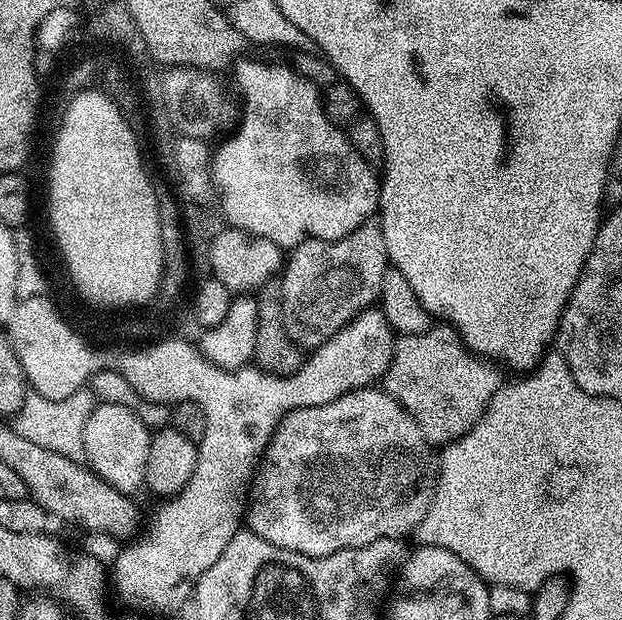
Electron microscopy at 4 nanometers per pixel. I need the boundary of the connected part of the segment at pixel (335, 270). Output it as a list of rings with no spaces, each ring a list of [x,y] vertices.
[[[375,217],[366,219],[360,227],[353,229],[353,233],[340,239],[307,239],[290,248],[281,272],[285,333],[301,349],[314,349],[329,341],[361,312],[378,304],[381,281],[385,278],[388,265],[385,237],[378,218]]]

